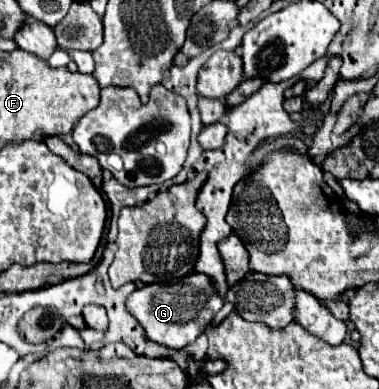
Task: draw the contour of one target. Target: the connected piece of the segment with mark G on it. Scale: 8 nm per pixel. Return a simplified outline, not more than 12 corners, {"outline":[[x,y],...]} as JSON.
{"outline":[[207,275],[127,297],[149,341],[191,345],[223,299]]}

